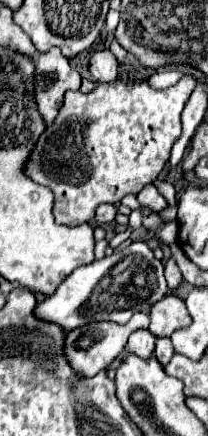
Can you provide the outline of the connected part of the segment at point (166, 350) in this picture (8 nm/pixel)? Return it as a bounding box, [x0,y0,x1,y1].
[154,339,174,365]

